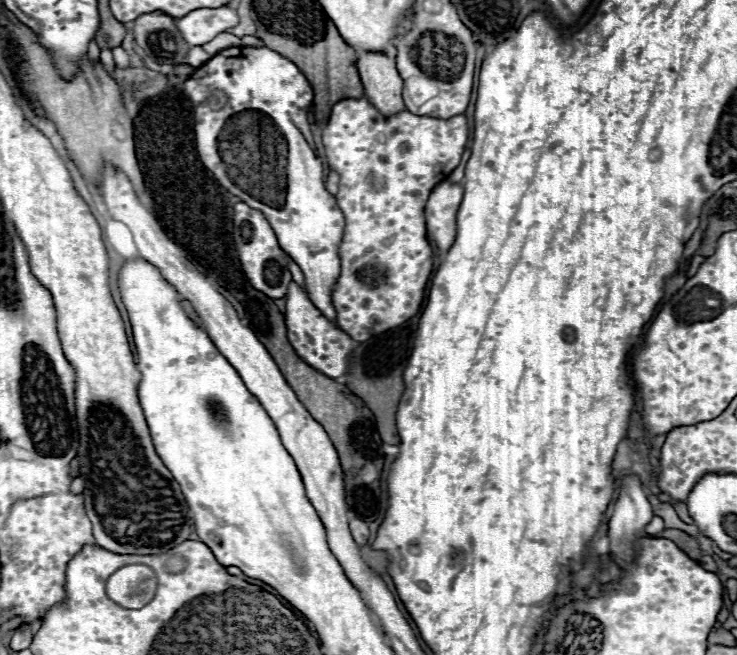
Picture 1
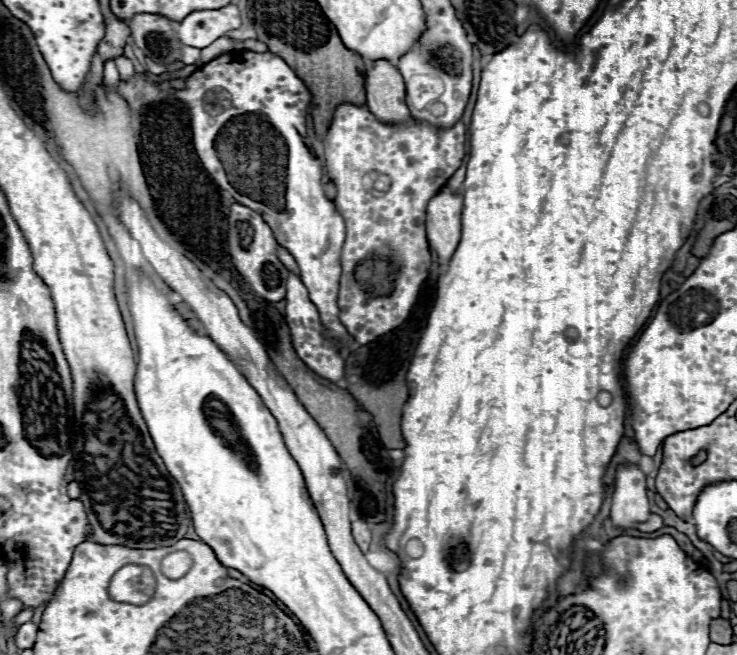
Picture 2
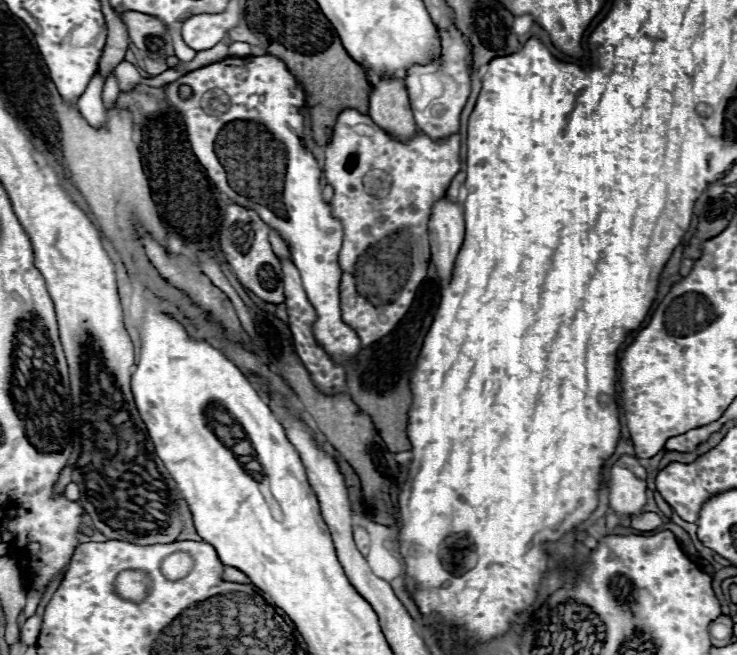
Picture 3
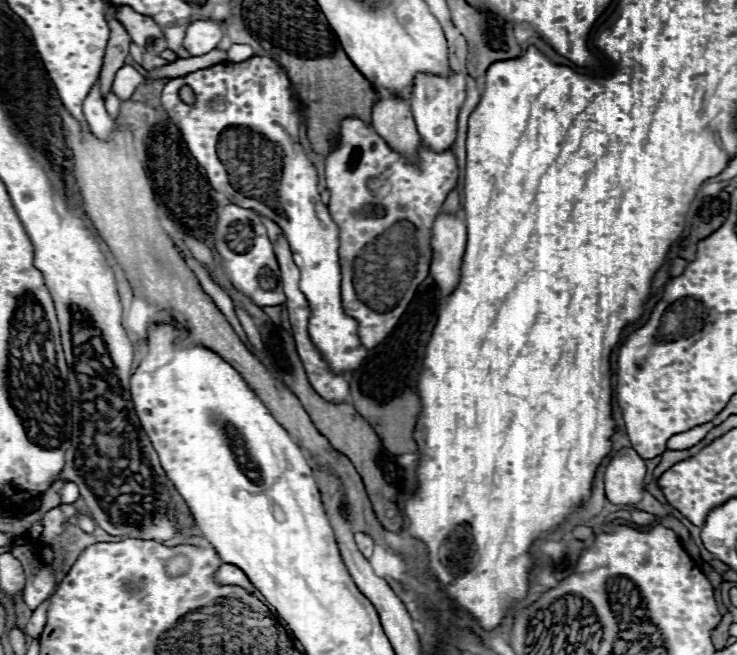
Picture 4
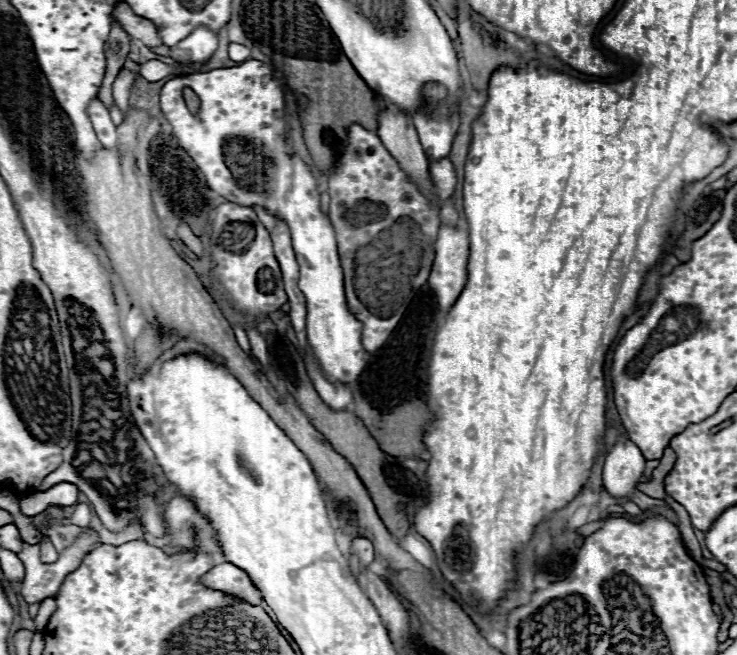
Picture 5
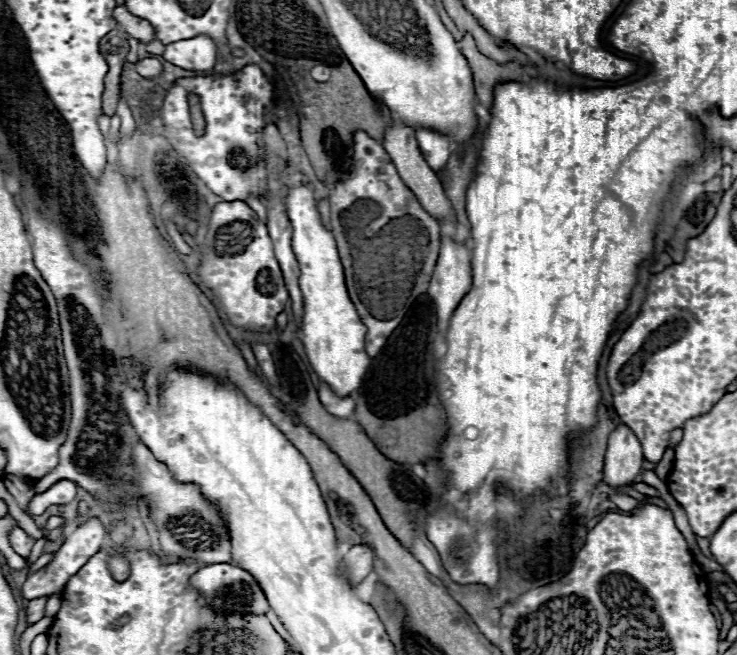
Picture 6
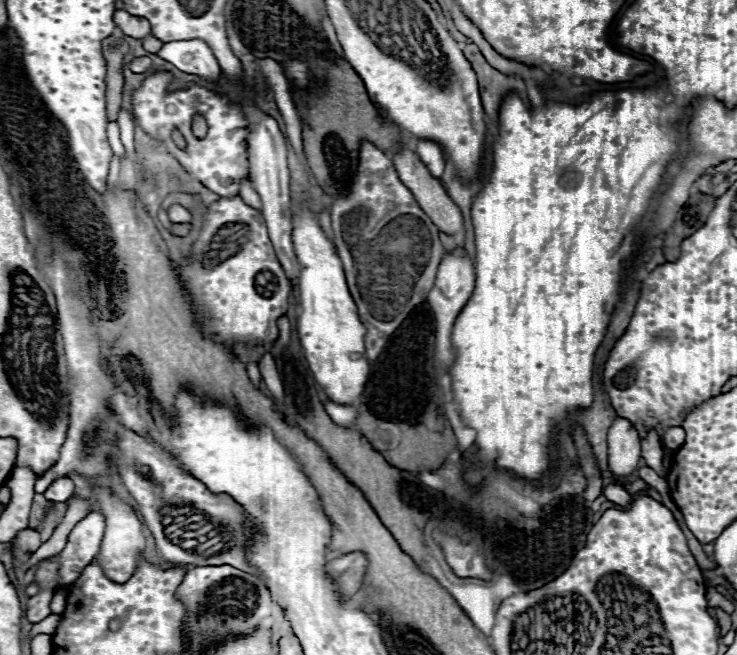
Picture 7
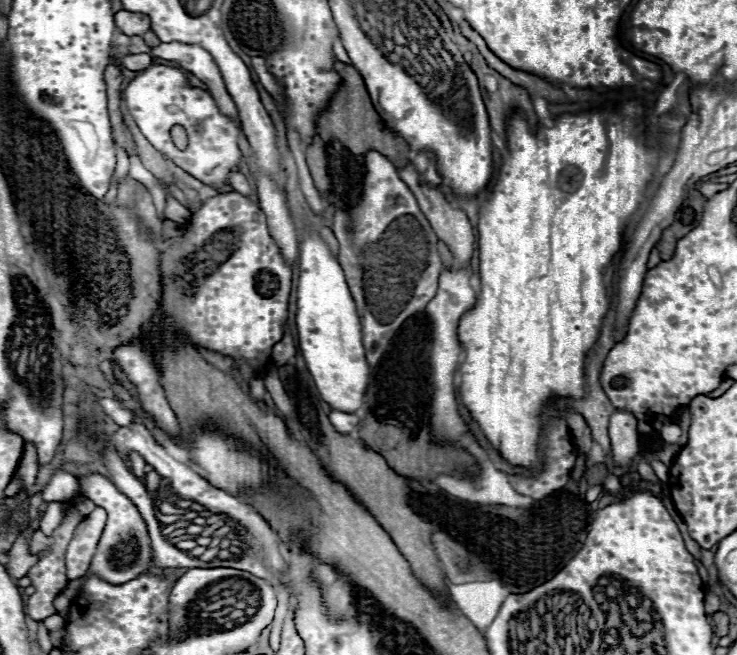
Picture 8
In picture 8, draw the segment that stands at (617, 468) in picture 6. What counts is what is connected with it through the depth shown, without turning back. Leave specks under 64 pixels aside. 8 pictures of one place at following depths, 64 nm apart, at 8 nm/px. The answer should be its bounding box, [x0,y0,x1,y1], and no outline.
[610,410,640,468]

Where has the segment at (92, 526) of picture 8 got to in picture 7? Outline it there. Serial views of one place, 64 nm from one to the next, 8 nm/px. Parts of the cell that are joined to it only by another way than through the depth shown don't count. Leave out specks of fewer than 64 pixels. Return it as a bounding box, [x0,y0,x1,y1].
[58,514,104,588]

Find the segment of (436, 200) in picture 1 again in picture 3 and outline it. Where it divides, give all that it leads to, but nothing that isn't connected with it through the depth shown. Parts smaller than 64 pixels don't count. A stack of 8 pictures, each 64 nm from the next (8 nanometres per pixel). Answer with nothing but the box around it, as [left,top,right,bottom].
[428,198,464,282]

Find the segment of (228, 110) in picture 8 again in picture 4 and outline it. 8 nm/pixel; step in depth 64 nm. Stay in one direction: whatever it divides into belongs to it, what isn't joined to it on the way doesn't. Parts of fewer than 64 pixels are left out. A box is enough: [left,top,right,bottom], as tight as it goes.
[184,14,232,56]

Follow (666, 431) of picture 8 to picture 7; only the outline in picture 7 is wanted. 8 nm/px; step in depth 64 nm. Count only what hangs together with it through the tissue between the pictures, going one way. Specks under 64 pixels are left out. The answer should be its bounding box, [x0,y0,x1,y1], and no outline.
[664,426,685,451]

